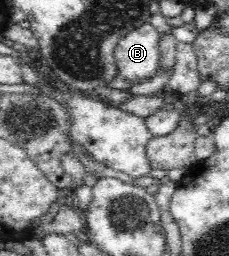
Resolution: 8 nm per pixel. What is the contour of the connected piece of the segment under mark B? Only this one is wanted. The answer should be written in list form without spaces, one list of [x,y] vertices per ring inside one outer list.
[[[150,22],[140,24],[118,40],[113,55],[123,80],[140,82],[153,78],[161,58],[160,34]]]

